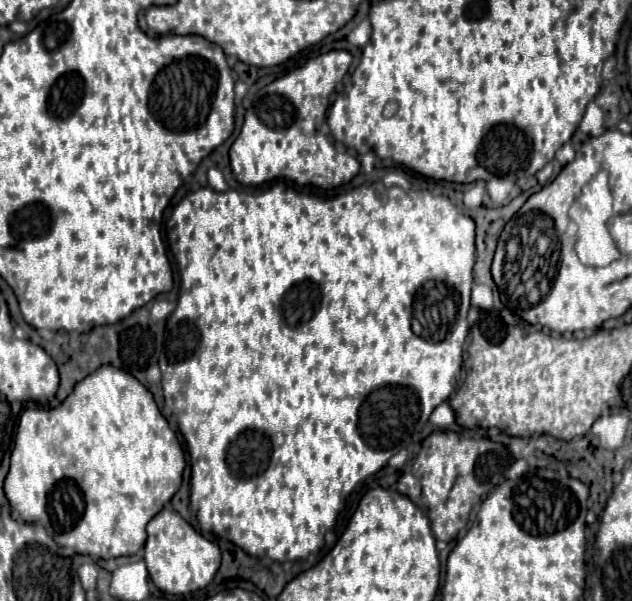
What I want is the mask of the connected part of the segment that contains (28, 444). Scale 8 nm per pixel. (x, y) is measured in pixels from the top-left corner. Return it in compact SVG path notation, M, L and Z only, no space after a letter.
M102 364L96 372L92 372L84 380L76 382L74 390L68 394L68 398L62 404L58 404L56 408L50 408L50 410L26 408L20 414L20 422L18 422L18 430L16 430L16 438L14 438L14 450L10 456L10 470L8 470L8 476L4 480L4 492L6 492L14 512L24 522L40 522L48 530L48 534L52 534L52 538L56 538L58 546L68 546L78 554L90 554L90 556L96 554L98 558L108 560L108 558L116 558L116 556L136 554L144 546L146 524L164 508L166 502L172 500L172 496L180 488L184 466L186 466L186 460L184 460L182 446L176 438L176 432L170 428L166 418L160 414L160 410L152 398L152 392L146 386L142 386L126 370L116 368L112 364Z

